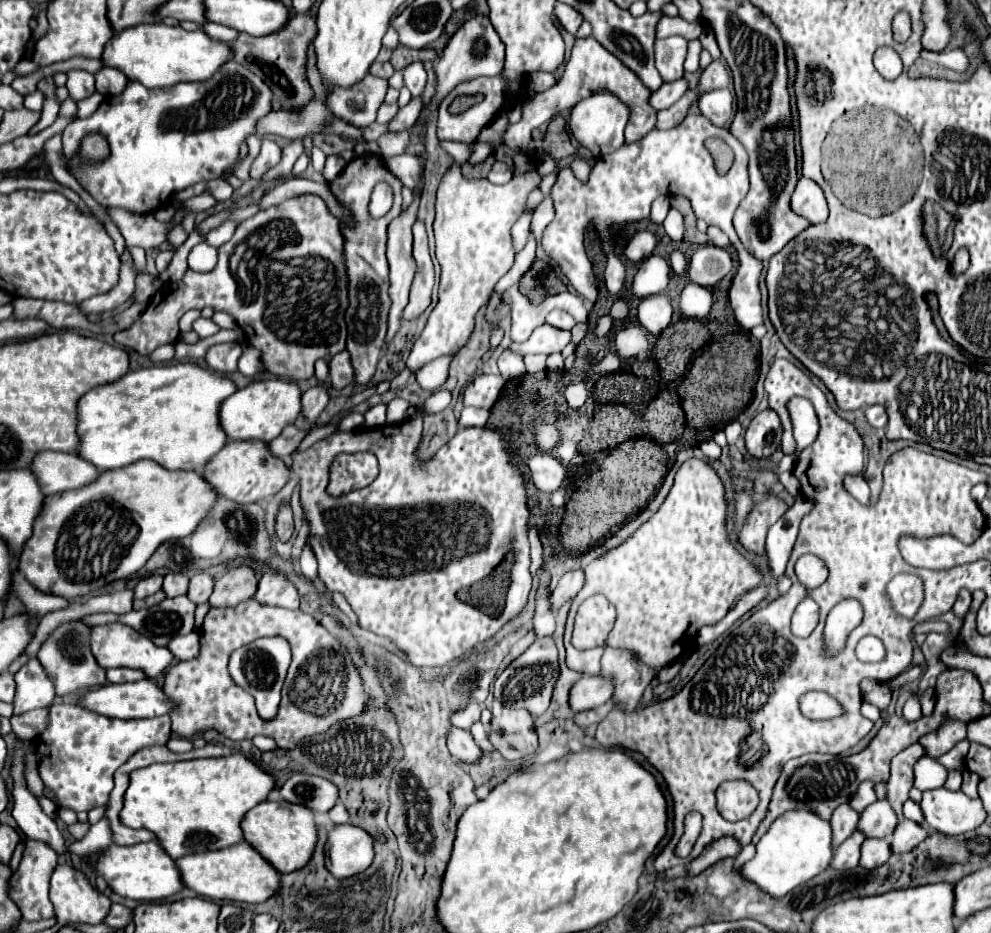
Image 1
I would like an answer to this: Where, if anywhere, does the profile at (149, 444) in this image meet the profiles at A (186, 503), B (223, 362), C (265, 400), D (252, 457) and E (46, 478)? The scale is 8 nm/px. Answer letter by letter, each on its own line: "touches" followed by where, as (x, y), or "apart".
A: touches (156, 464)
B: touches (216, 371)
C: touches (219, 414)
D: touches (214, 457)
E: touches (88, 461)

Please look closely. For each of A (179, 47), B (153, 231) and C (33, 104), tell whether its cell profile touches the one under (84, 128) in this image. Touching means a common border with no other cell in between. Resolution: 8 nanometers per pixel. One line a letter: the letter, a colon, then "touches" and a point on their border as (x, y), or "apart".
A: touches (202, 82)
B: touches (129, 211)
C: apart

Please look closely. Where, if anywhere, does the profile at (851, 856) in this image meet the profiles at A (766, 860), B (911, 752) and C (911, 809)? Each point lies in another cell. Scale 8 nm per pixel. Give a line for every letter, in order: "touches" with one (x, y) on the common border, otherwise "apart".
A: touches (831, 858)
B: apart
C: apart

